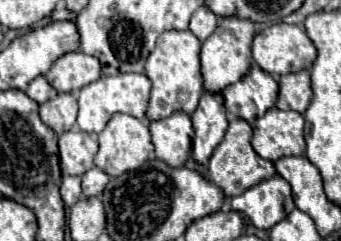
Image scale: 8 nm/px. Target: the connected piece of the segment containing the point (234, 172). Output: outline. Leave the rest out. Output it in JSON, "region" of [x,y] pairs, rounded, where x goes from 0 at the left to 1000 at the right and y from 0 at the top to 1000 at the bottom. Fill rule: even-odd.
{"region":[[[677,494],[672,535],[666,535],[654,585],[630,610],[630,627],[625,627],[619,660],[613,660],[613,743],[630,768],[642,768],[666,817],[707,809],[713,793],[724,793],[748,759],[760,759],[771,743],[789,743],[806,718],[801,676],[783,668],[783,660],[771,660],[771,651],[760,651],[742,627],[742,610],[736,610],[736,560],[742,560],[742,535],[736,535],[736,519],[724,502],[713,502],[713,494]]]}

